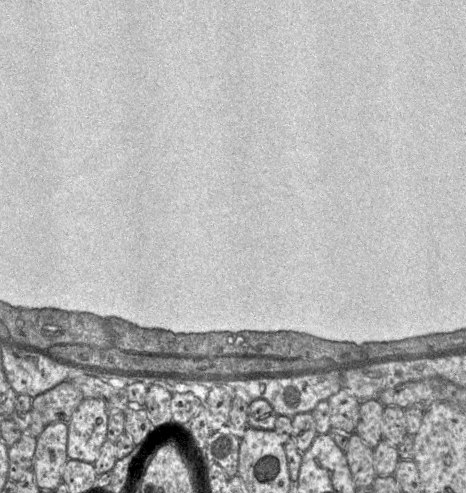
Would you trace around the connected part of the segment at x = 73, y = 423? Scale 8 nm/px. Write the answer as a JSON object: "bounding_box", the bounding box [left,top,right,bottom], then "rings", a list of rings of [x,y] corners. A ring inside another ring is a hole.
{"bounding_box":[67,398,108,464],"rings":[[[84,398],[68,424],[67,456],[93,464],[107,440],[108,410],[93,398]]]}

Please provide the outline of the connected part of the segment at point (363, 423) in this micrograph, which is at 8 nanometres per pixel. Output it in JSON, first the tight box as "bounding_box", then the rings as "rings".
{"bounding_box":[354,399,385,449],"rings":[[[378,399],[361,401],[360,419],[354,431],[363,442],[374,449],[382,437],[382,416],[385,406]]]}

